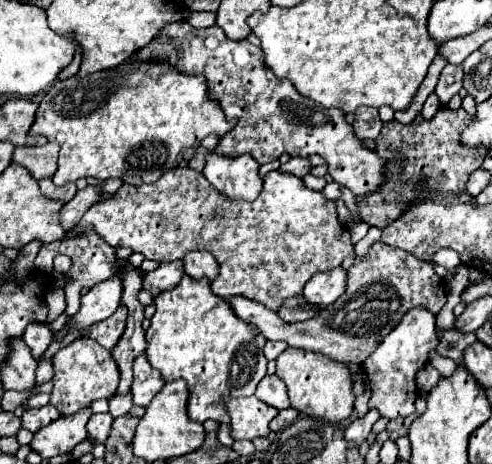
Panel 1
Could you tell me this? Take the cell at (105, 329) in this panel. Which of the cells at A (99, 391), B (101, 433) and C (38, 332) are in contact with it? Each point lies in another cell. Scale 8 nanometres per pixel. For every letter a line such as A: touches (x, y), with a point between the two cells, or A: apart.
A: touches (98, 343)
B: apart
C: apart

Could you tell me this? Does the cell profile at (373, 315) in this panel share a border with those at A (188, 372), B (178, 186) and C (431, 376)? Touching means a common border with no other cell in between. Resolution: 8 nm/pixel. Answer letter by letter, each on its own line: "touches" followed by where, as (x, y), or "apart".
A: touches (246, 320)
B: touches (253, 300)
C: apart

